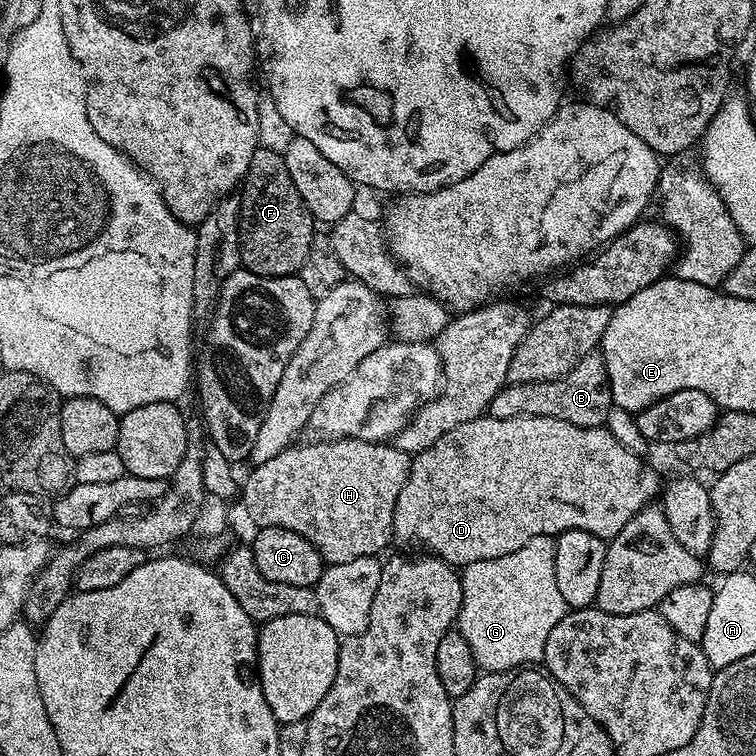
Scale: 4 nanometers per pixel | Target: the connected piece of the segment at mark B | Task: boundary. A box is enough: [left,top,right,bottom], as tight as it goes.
[487,351,614,428]

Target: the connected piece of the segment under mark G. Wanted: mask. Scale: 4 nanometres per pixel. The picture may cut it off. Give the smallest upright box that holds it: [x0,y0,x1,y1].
[458,537,566,672]

